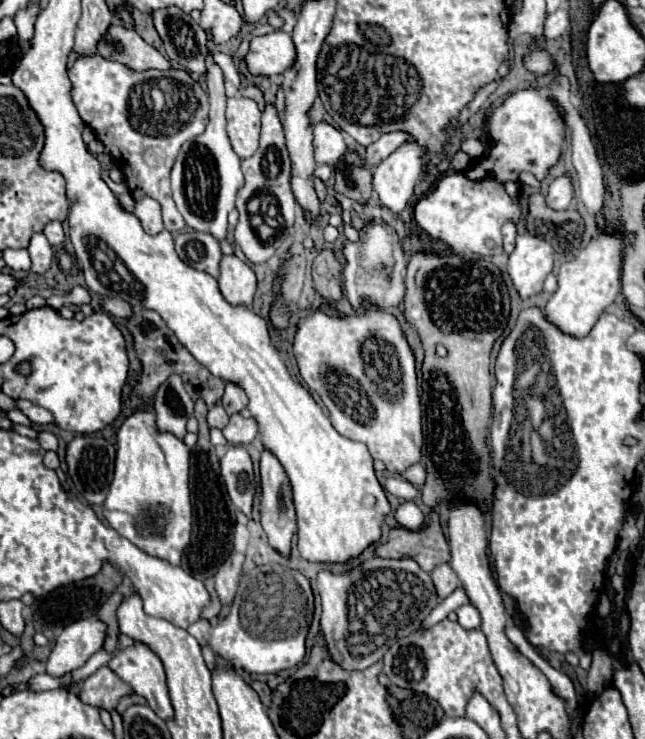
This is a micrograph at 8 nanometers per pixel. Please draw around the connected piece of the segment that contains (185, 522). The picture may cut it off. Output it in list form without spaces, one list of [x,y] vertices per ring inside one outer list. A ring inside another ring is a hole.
[[[148,408],[134,410],[122,422],[116,432],[116,446],[114,478],[104,502],[104,518],[120,536],[128,538],[146,554],[178,566],[184,546],[190,542],[192,528],[188,446],[176,436],[170,436],[170,432],[158,432],[154,410]]]

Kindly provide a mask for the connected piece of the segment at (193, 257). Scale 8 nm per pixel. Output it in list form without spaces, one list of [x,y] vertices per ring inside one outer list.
[[[184,230],[176,236],[174,244],[176,244],[176,252],[188,266],[208,272],[214,278],[220,276],[218,266],[222,260],[222,250],[218,240],[214,240],[214,236],[194,230]]]

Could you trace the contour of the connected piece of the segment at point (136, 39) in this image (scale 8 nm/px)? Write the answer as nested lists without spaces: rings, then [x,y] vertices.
[[[110,26],[106,30],[106,36],[98,42],[98,54],[138,72],[148,68],[170,68],[170,62],[156,48],[146,44],[134,30],[122,26]]]

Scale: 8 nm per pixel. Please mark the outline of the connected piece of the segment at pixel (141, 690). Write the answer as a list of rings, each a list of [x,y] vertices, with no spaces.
[[[136,642],[132,648],[120,648],[108,662],[108,668],[120,680],[130,684],[138,696],[146,698],[156,716],[162,720],[170,720],[170,716],[174,716],[162,662],[146,644]]]

